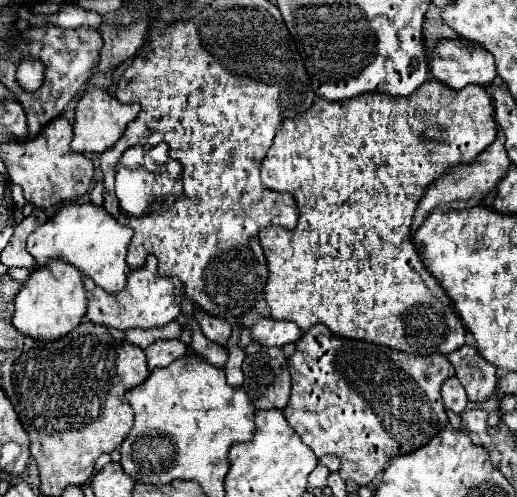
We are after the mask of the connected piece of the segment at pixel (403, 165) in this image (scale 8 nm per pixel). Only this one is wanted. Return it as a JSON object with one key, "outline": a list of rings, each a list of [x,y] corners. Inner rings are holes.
{"outline":[[[433,78],[423,82],[409,98],[393,98],[393,96],[385,96],[385,94],[361,94],[357,98],[341,100],[341,102],[327,102],[327,100],[317,98],[307,112],[303,112],[295,118],[283,120],[281,128],[275,134],[273,146],[269,148],[269,152],[267,152],[267,156],[261,164],[261,180],[263,180],[265,188],[277,190],[277,192],[289,192],[297,200],[299,224],[293,230],[272,226],[258,233],[261,248],[265,252],[267,266],[269,266],[269,280],[267,280],[267,286],[265,286],[265,300],[271,308],[271,318],[291,320],[303,332],[321,322],[335,336],[365,340],[365,342],[373,342],[373,344],[379,344],[379,346],[387,346],[387,348],[393,348],[393,350],[399,350],[399,352],[419,354],[419,356],[433,354],[433,352],[451,354],[453,350],[461,348],[465,344],[465,326],[461,324],[455,310],[451,308],[449,296],[441,290],[437,280],[433,280],[433,276],[425,270],[419,254],[411,246],[411,240],[409,240],[411,224],[413,224],[411,220],[413,220],[417,204],[419,204],[421,196],[425,194],[425,190],[429,188],[429,184],[433,184],[443,174],[447,174],[447,170],[451,166],[473,164],[475,158],[495,140],[495,134],[497,134],[497,122],[493,118],[491,96],[485,92],[485,88],[471,84],[471,86],[465,86],[461,92],[455,92],[455,90],[447,88],[445,84],[433,80]]]}

